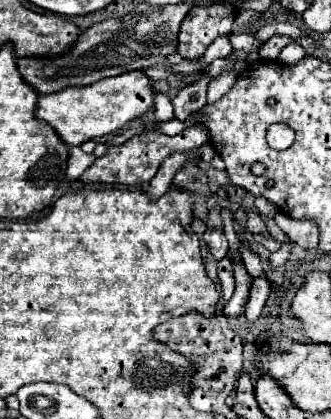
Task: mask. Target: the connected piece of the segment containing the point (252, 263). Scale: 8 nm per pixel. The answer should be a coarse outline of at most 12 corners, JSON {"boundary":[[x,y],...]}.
{"boundary":[[243,244],[239,251],[247,272],[265,278],[258,256],[249,254]]}

